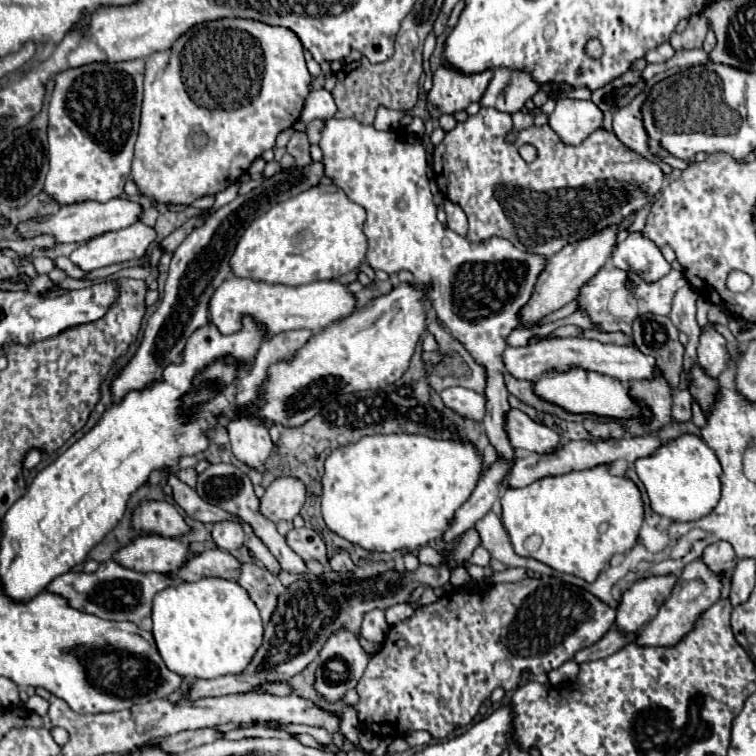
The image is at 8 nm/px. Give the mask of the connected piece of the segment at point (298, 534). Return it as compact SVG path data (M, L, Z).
M293 528L285 536L289 548L297 552L303 560L319 560L321 564L329 564L329 558L325 554L325 544L321 536L313 528Z

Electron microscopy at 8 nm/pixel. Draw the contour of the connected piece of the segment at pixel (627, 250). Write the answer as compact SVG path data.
M631 232L613 252L613 264L621 270L633 270L637 274L649 272L649 282L669 274L671 266L663 258L661 250L643 236L643 232Z

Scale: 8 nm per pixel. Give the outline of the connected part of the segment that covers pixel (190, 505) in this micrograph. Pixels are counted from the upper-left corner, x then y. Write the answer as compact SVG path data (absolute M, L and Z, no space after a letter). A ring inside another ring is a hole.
M177 476L169 478L169 486L173 488L173 498L175 504L193 520L199 522L217 522L217 520L225 520L225 516L229 516L225 510L205 502L191 486L187 486L185 482L181 482Z

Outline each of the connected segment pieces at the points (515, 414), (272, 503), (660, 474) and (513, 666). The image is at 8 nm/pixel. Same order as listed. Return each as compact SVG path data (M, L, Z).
M511 408L505 416L505 430L513 448L529 452L553 452L559 446L559 434L535 420L525 412Z
M279 476L271 482L261 498L261 514L269 516L269 520L293 520L303 504L305 504L307 488L301 478L295 476Z
M681 434L659 446L651 456L635 460L635 472L645 484L651 508L675 522L689 522L709 514L721 496L721 464L701 436Z
M551 576L551 582L545 580L545 578L525 578L525 580L513 582L513 584L501 582L501 584L491 584L491 586L485 586L485 588L467 586L467 588L451 590L445 596L437 598L433 604L415 606L415 614L411 618L407 618L407 620L403 620L399 624L393 624L387 638L381 644L381 650L371 656L369 666L367 666L363 678L357 684L359 702L355 704L355 708L357 708L359 720L361 720L361 728L369 730L369 732L373 732L375 736L381 736L381 738L403 738L405 732L409 732L409 730L427 730L435 740L443 740L443 738L451 736L453 732L463 730L465 726L469 726L471 720L475 718L479 706L483 704L483 700L487 700L497 686L501 686L505 690L515 690L519 686L519 682L521 682L521 674L525 674L525 672L529 672L529 674L547 674L547 672L559 668L563 662L571 660L581 648L587 648L587 646L595 644L597 640L601 640L605 636L605 632L613 626L615 616L617 616L615 608L601 602L591 592L587 592L583 588L577 588L573 584L561 582L561 580L553 578L553 576Z

